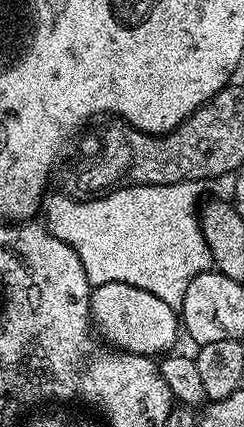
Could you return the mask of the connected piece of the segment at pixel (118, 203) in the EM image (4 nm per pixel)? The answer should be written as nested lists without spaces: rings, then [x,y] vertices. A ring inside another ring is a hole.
[[[200,183],[136,185],[118,187],[99,197],[84,197],[88,198],[84,200],[48,193],[42,204],[43,222],[52,234],[66,241],[66,245],[78,253],[82,269],[86,269],[86,277],[93,287],[107,283],[134,285],[138,289],[146,289],[146,293],[154,293],[154,297],[178,309],[186,297],[190,280],[212,267],[212,254],[200,228],[200,189]]]

